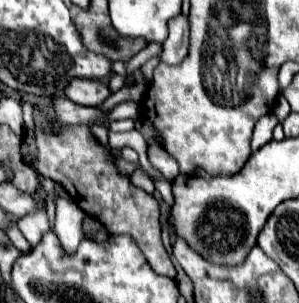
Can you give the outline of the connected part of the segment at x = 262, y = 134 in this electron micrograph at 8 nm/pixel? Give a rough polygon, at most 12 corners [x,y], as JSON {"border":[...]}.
{"border":[[266,114],[256,122],[252,152],[272,140],[278,124],[276,114]]}

